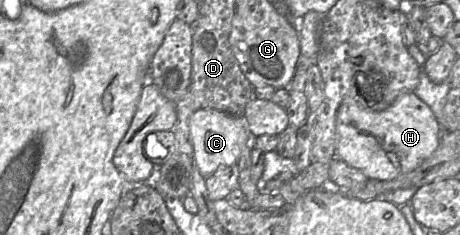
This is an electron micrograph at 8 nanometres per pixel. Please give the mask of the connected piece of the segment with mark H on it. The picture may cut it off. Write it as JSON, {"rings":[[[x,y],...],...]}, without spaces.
{"rings":[[[414,92],[400,94],[394,103],[383,111],[361,108],[352,98],[344,98],[336,115],[336,157],[362,172],[368,179],[393,180],[421,165],[437,149],[442,127],[430,107]]]}

